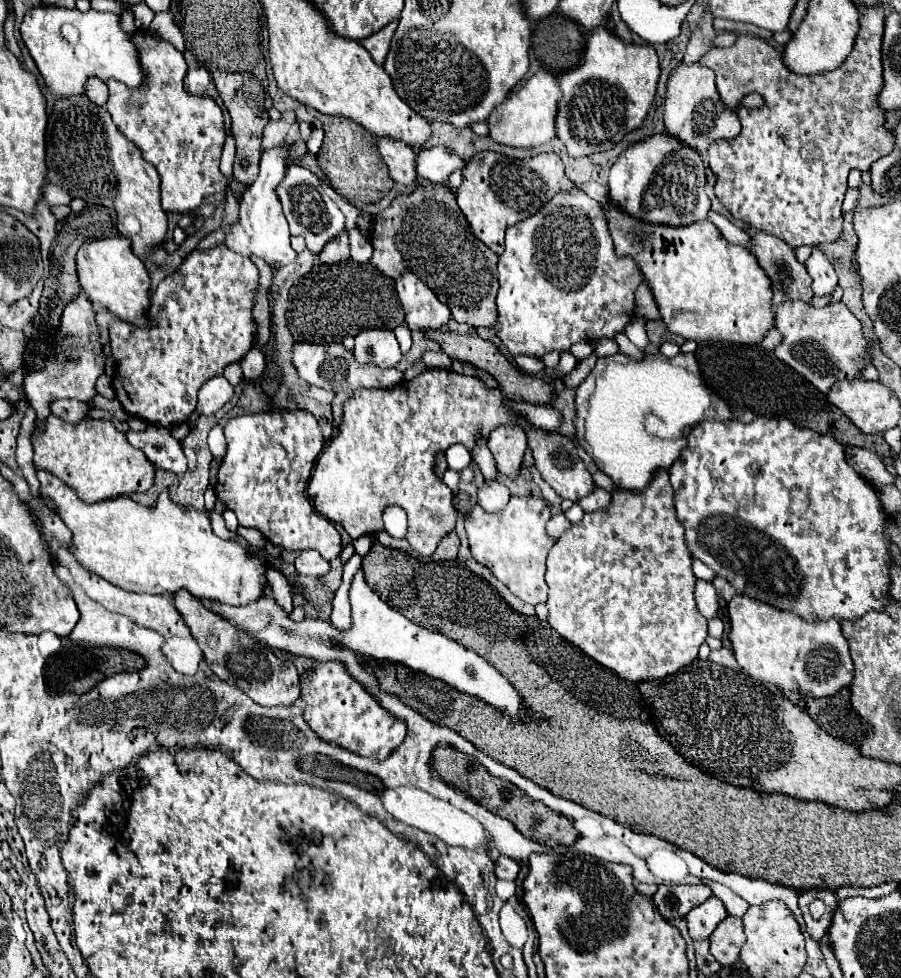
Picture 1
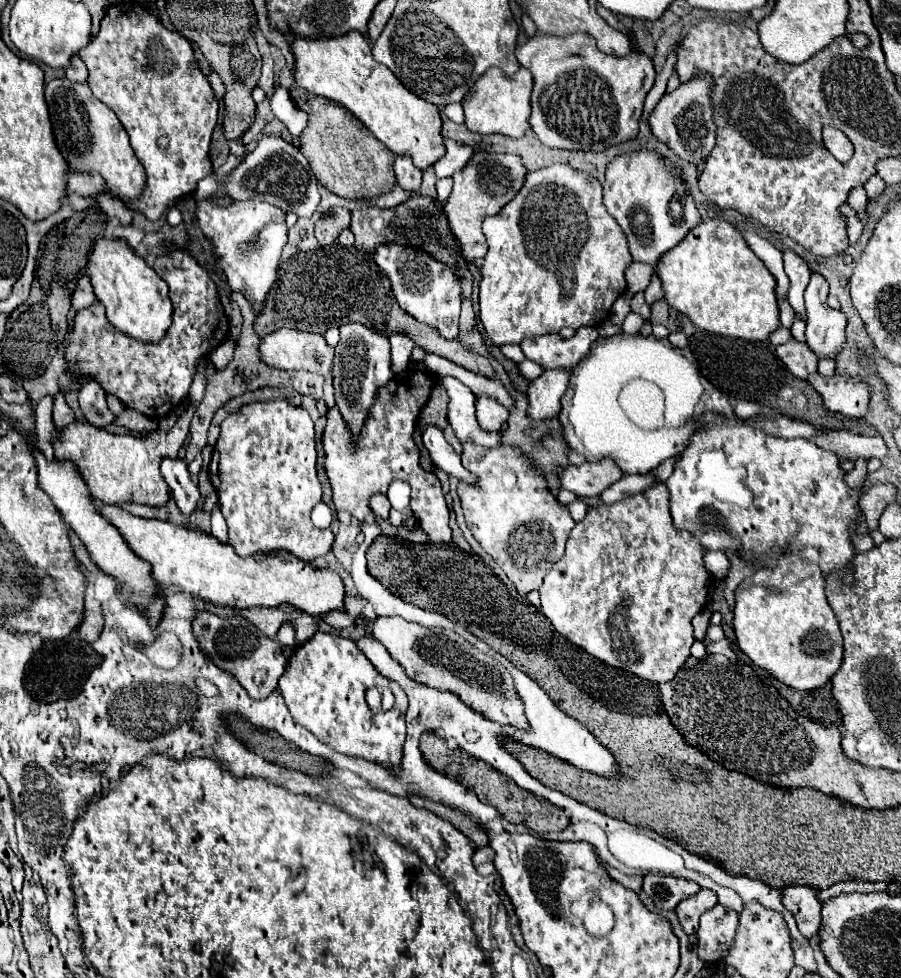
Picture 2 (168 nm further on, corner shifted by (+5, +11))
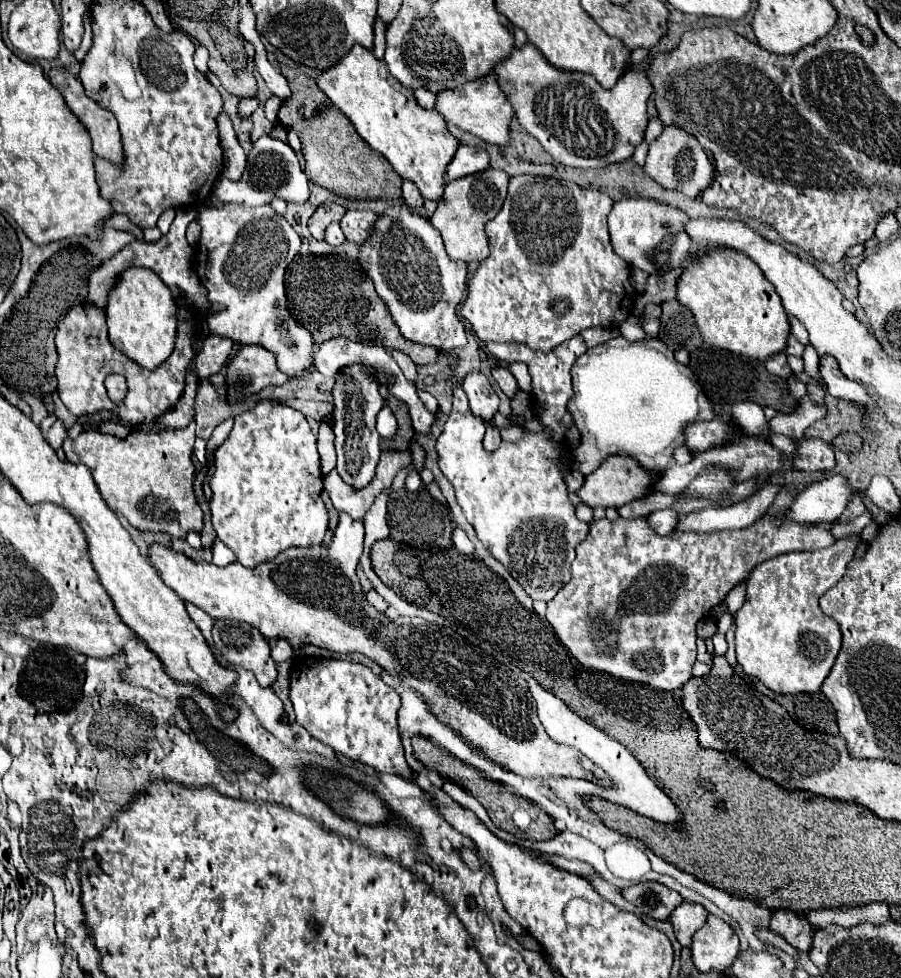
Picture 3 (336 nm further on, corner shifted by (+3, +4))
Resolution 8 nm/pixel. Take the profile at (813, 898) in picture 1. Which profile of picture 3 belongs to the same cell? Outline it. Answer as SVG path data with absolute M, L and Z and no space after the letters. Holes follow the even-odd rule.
M778 909L778 911L774 911L770 923L772 923L774 931L778 931L778 935L782 935L792 947L796 947L802 953L810 951L812 927L802 915L796 915L790 909Z

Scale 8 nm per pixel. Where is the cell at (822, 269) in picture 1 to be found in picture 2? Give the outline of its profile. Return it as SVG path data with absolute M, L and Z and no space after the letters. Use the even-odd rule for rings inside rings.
M820 274L810 276L810 284L804 292L804 298L808 310L808 348L812 348L818 360L836 358L846 342L846 314L828 306L828 282Z

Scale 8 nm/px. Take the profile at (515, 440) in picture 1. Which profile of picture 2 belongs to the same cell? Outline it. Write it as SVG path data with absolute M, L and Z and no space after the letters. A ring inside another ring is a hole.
M476 396L474 408L476 408L476 420L482 430L488 432L500 430L508 420L508 410L492 396Z

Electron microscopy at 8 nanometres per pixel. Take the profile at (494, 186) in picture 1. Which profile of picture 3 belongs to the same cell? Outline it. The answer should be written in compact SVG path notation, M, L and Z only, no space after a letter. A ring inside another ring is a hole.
M488 167L478 175L466 175L462 179L450 181L444 191L444 199L440 199L438 209L430 217L430 223L442 233L446 251L450 259L460 259L464 263L484 261L490 255L488 237L484 233L484 225L488 219L498 215L502 203L506 199L506 189L510 183L510 175L502 169Z

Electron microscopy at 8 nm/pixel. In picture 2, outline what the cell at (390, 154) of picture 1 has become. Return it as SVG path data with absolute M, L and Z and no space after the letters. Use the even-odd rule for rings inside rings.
M396 156L394 172L396 172L396 182L398 182L400 188L404 188L410 194L420 190L422 172L416 170L416 166L412 164L412 160L408 156Z

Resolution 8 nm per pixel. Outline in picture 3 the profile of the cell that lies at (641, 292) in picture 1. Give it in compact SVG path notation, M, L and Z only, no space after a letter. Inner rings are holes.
M674 269L674 271L666 271L662 275L650 275L644 293L636 299L633 314L642 315L644 307L648 303L656 303L662 305L664 301L670 301L676 297L676 281L680 277L682 269Z

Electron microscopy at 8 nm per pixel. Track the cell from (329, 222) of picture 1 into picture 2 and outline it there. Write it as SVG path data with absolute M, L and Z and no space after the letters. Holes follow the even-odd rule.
M262 136L258 140L258 146L244 156L240 166L234 168L228 182L220 184L220 178L216 174L200 180L196 198L198 200L210 198L220 190L224 190L224 194L230 196L232 200L262 200L282 210L292 210L296 216L306 216L306 218L310 218L320 204L316 178L312 176L306 158L298 148L294 148L280 136Z

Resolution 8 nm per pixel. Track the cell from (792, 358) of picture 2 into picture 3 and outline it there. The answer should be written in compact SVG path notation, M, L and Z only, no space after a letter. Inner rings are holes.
M794 373L788 377L788 385L790 385L790 393L792 393L792 395L794 395L798 401L800 401L800 399L806 395L806 383L798 381Z

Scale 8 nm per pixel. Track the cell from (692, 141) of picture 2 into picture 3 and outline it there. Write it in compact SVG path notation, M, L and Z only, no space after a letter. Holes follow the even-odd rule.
M664 125L662 135L658 139L654 139L650 143L650 151L644 163L644 171L658 181L662 187L666 189L676 189L682 191L688 197L696 197L700 195L714 179L714 167L706 155L706 149L700 145L700 141L684 131L682 127L672 127L672 125Z

